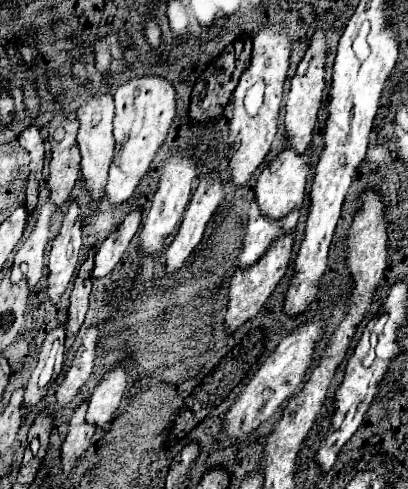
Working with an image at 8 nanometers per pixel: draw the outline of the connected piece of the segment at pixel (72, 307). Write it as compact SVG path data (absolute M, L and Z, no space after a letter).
M92 246L86 254L86 260L82 262L78 276L74 280L74 288L70 294L70 304L68 304L68 322L66 322L66 348L70 348L70 344L74 342L76 332L80 330L84 316L86 316L86 308L88 308L88 296L92 292L92 268L94 268L94 254L96 254L96 246Z

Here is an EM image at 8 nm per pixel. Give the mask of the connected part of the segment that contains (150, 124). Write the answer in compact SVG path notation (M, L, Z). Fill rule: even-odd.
M146 74L146 76L134 76L128 82L120 84L114 92L114 102L116 102L116 116L114 116L116 152L110 164L106 194L110 202L118 206L134 194L142 176L148 172L154 154L164 142L170 122L174 118L176 92L172 82L168 82L166 78L156 74Z

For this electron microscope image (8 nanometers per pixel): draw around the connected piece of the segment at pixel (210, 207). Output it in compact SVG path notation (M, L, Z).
M208 174L206 178L202 178L202 182L198 184L198 188L192 194L192 200L186 208L180 230L178 230L174 242L166 250L166 270L168 272L174 272L184 266L190 252L202 240L206 222L218 210L222 198L224 198L222 178L218 174Z

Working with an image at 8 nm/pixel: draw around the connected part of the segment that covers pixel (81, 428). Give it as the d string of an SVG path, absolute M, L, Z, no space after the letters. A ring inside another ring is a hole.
M88 398L82 400L76 410L72 412L70 416L70 422L68 422L68 436L62 444L62 466L64 466L64 472L70 472L76 458L80 458L88 446L90 446L90 438L92 434L96 432L94 426L90 426L86 422L86 410L88 410Z

